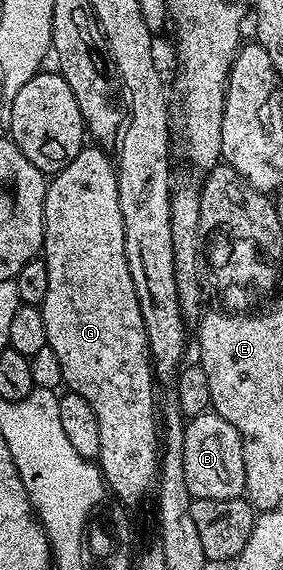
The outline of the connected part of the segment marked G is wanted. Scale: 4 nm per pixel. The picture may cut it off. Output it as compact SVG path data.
M98 145L83 146L82 151L75 157L63 171L57 172L49 180L46 188L46 200L44 201L44 258L48 265L48 297L44 297L41 305L41 313L44 317L44 333L46 334L46 346L56 353L60 361L60 373L62 382L69 390L80 393L88 405L92 405L96 417L100 421L100 453L97 464L101 470L105 486L114 490L117 502L134 505L146 494L151 494L156 483L158 463L160 460L160 423L156 418L156 403L154 407L154 391L156 392L156 380L150 361L150 346L144 329L144 317L140 313L140 301L136 301L136 285L132 285L132 273L128 273L128 257L124 253L124 217L120 217L120 197L118 196L118 173L115 164L102 151Z

